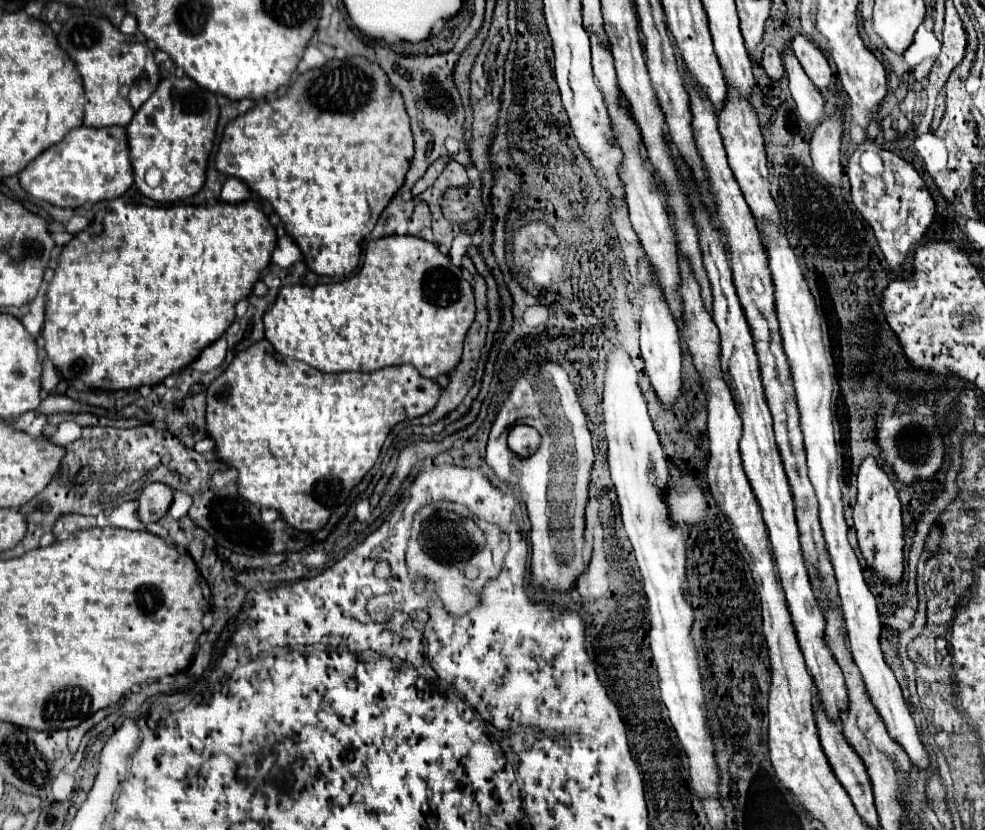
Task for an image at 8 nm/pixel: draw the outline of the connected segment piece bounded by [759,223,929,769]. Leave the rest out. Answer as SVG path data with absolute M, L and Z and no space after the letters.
M759 223L759 231L763 235L763 243L769 251L769 267L775 283L777 293L777 319L781 327L783 337L783 349L791 365L793 385L797 391L797 405L801 413L801 431L805 437L805 451L807 451L807 465L809 465L809 479L815 487L815 495L819 501L819 519L821 529L825 535L827 551L835 569L837 585L839 585L839 597L841 597L841 611L847 627L849 647L851 655L863 675L865 687L871 695L873 705L885 719L885 725L889 729L889 735L903 745L905 753L911 757L911 761L921 769L929 765L927 751L923 743L919 741L915 721L905 705L905 699L901 695L901 687L889 669L889 665L883 659L881 647L879 647L879 633L881 633L881 621L877 613L877 601L873 593L869 591L863 569L857 561L857 555L853 547L847 541L847 523L843 517L843 499L841 499L841 487L839 487L839 473L837 473L837 445L833 439L833 423L831 423L831 393L833 393L833 381L829 373L829 363L825 357L825 347L821 341L821 327L819 327L819 315L815 307L815 299L801 275L799 263L789 247L789 241L779 235L777 227L769 223Z

